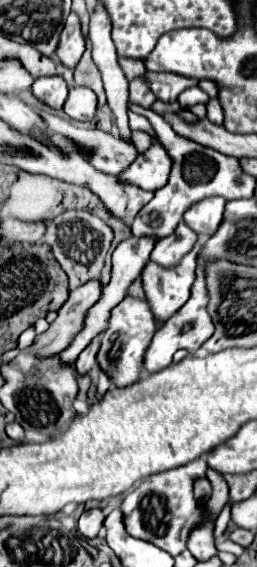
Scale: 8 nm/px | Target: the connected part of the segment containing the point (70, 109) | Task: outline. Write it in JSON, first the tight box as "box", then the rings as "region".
{"box":[64,86,96,122],"region":[[[76,86],[70,90],[68,100],[64,104],[64,112],[78,122],[88,122],[96,114],[96,94],[90,88]]]}

